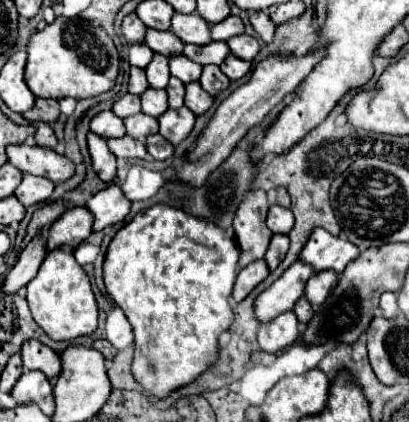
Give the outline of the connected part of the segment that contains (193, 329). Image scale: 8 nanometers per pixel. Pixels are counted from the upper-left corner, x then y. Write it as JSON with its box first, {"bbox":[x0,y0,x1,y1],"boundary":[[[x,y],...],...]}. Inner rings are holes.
{"bbox":[103,203,239,399],"boundary":[[[161,203],[137,213],[135,219],[121,227],[111,239],[103,265],[105,287],[107,295],[123,309],[133,327],[133,375],[145,387],[147,395],[157,399],[169,395],[173,389],[191,383],[215,361],[217,339],[233,321],[229,295],[237,275],[237,259],[239,247],[235,239],[227,237],[227,231],[215,227],[215,223],[203,223],[203,219],[195,219],[195,215],[187,215],[181,209]]]}

